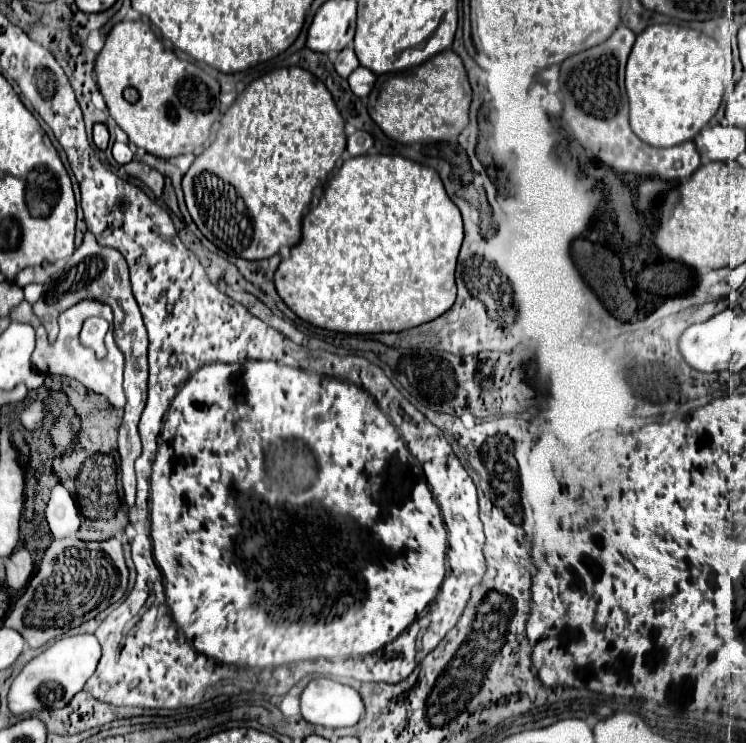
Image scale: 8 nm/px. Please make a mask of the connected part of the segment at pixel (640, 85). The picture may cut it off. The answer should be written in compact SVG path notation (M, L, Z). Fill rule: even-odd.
M651 25L633 45L627 61L627 97L633 133L651 147L691 141L723 101L727 61L715 39L679 25Z

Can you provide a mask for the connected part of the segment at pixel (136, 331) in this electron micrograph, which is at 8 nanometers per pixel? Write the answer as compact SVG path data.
M87 231L83 237L83 243L75 253L63 263L63 267L49 279L45 285L45 291L41 299L33 305L33 313L41 319L43 327L47 329L49 341L53 343L57 339L59 327L57 327L57 317L65 309L77 305L79 301L101 301L109 303L113 313L115 313L114 338L117 347L125 355L125 417L119 427L119 455L121 455L121 483L123 483L123 493L125 493L125 503L131 507L135 505L135 471L133 463L141 453L141 439L137 433L137 423L143 413L145 401L147 401L147 331L137 307L137 301L131 293L131 281L129 281L129 269L123 259L123 255L115 249L101 247L95 237Z

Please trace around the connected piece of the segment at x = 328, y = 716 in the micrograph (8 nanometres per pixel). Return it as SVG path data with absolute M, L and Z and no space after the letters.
M317 677L301 693L301 715L321 727L353 727L365 715L365 703L353 687Z

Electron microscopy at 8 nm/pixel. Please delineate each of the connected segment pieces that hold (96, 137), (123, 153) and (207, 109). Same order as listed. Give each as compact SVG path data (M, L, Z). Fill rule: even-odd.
M99 123L99 125L93 127L93 141L95 141L95 145L97 145L101 151L107 149L107 143L109 143L109 131L107 131L105 125Z
M115 141L115 143L113 143L113 157L115 157L115 161L117 161L119 165L125 165L125 163L129 163L129 161L133 159L133 153L131 153L131 149L127 147L127 143Z
M121 21L109 31L101 53L95 59L95 73L99 91L107 103L109 115L115 123L129 135L129 141L147 153L171 159L181 153L193 153L195 147L203 145L211 133L211 125L219 115L219 83L215 77L205 73L201 67L181 61L171 49L167 49L143 21ZM135 87L139 91L137 103L127 103L123 99L123 89Z

